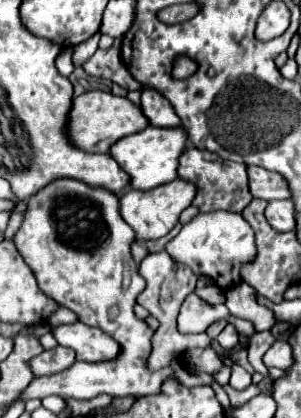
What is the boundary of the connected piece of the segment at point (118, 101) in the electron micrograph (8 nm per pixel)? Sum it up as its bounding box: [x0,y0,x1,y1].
[66,91,148,153]

